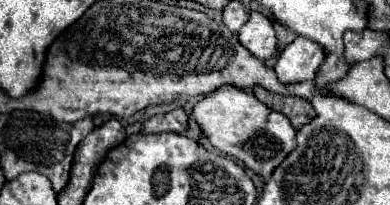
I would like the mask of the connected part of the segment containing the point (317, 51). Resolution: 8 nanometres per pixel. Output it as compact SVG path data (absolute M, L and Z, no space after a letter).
M296 37L278 57L278 63L274 65L276 75L284 83L296 83L296 81L308 81L314 79L318 69L322 67L326 59L326 51L316 41L310 41L306 37Z

